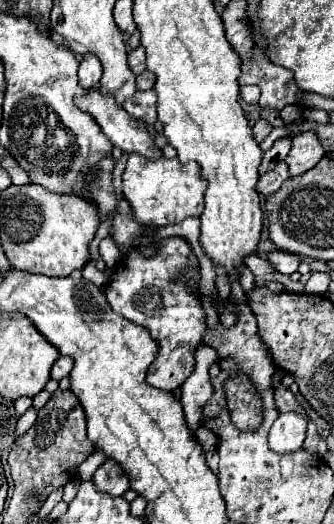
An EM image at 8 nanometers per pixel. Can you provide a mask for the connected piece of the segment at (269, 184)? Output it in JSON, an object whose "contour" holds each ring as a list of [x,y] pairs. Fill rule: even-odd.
{"contour":[[[279,162],[271,172],[263,174],[263,176],[259,178],[259,182],[257,182],[257,192],[265,194],[265,196],[275,194],[287,178],[291,178],[291,176],[289,176],[289,170],[287,170],[287,164],[285,164],[285,162]]]}

